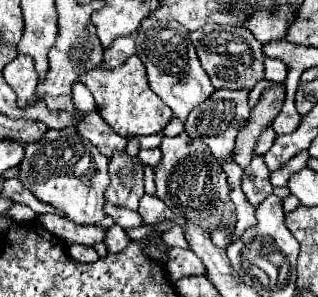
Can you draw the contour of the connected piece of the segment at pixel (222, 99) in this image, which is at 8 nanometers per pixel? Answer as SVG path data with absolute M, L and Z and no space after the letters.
M218 89L214 91L202 105L194 107L186 119L186 133L194 139L202 139L202 143L206 143L212 153L216 157L220 157L220 165L228 177L228 185L230 185L230 199L236 205L236 231L234 231L234 239L242 237L244 229L254 225L254 207L246 201L240 183L242 183L242 169L240 165L234 163L232 159L232 149L234 149L234 139L238 135L238 131L242 129L242 125L248 119L248 91L230 91L230 89Z

